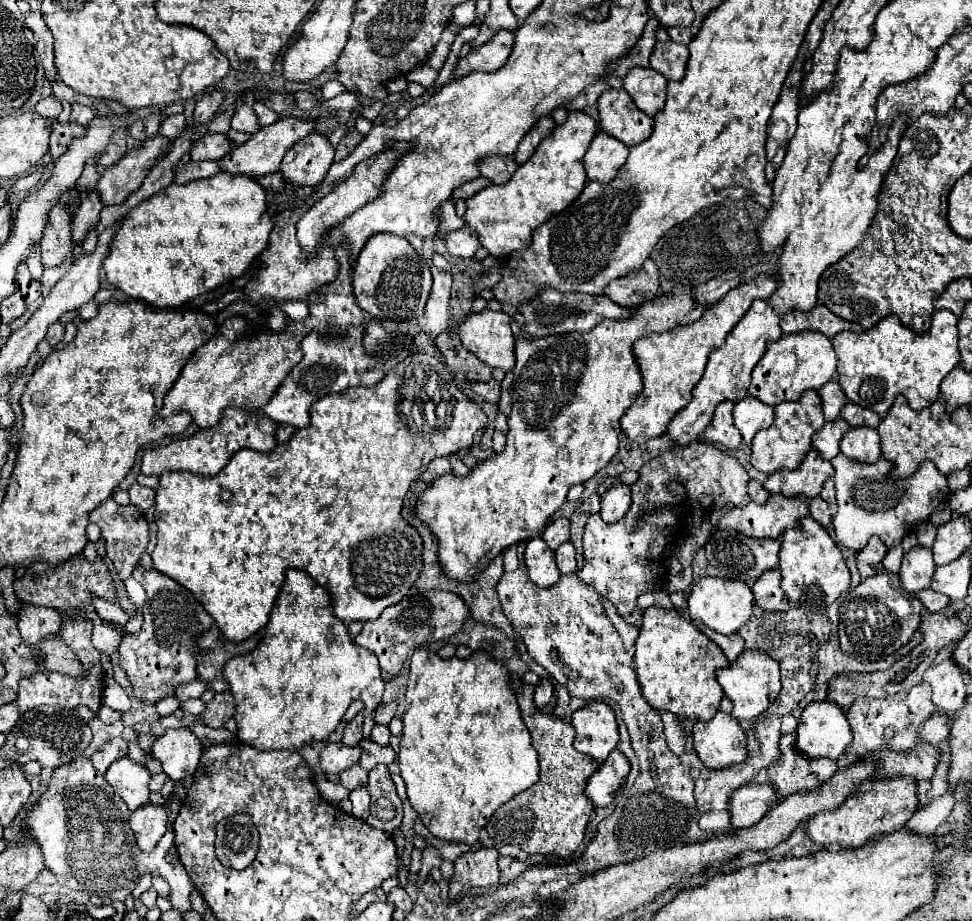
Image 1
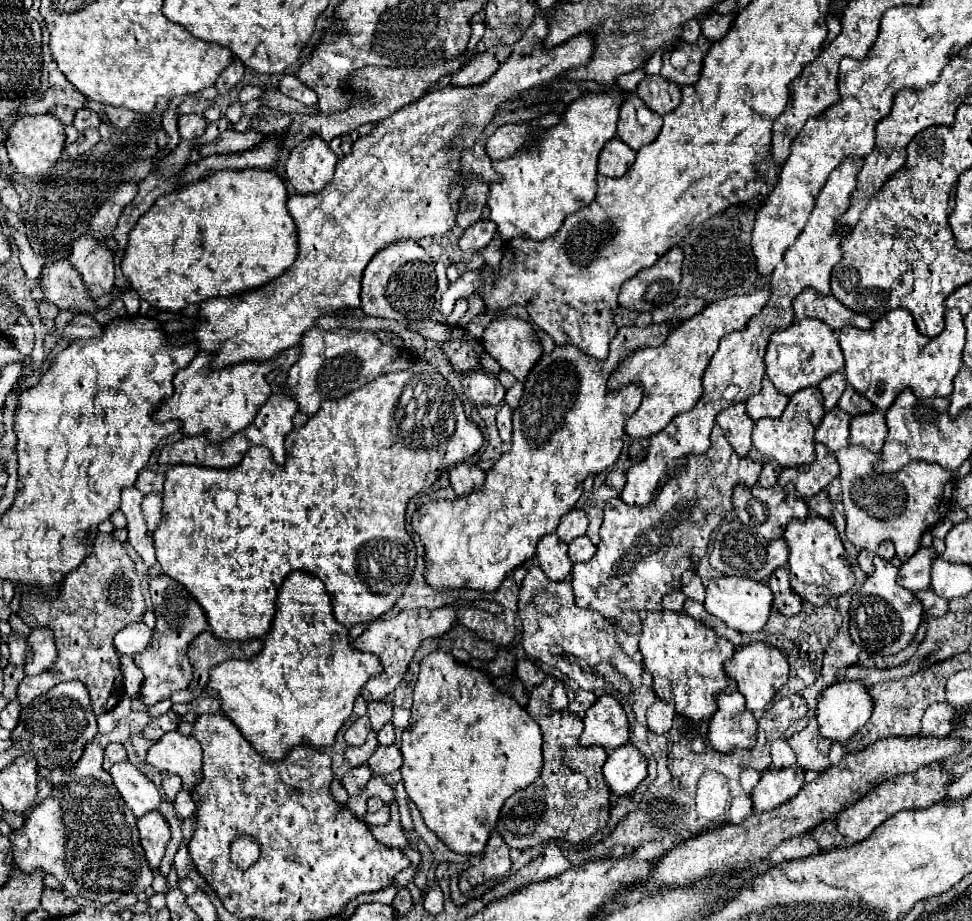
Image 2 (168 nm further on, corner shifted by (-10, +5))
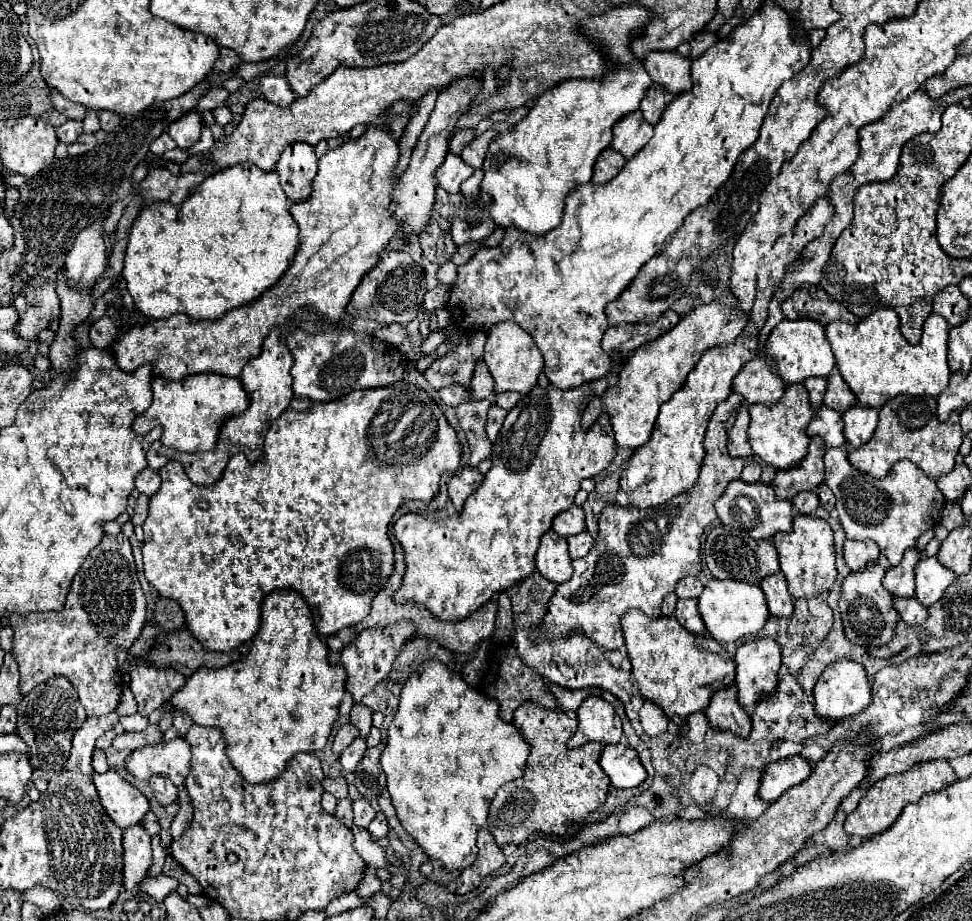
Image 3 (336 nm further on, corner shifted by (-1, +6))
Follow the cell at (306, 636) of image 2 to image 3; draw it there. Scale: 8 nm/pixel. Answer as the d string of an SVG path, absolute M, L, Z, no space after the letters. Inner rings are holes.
M273 591L263 601L261 627L253 639L249 655L243 661L231 663L223 669L201 667L171 697L171 713L181 711L187 713L197 725L221 729L229 761L249 783L273 781L285 771L285 765L289 759L293 759L293 755L323 749L339 717L337 707L345 693L345 675L341 667L329 667L327 645L317 635L311 617L313 615L307 611L307 603L303 603L299 595L293 591Z

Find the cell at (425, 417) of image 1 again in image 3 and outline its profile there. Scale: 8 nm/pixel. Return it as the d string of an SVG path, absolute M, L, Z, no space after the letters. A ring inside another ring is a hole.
M405 381L395 383L395 387L381 387L381 389L367 389L367 391L353 391L341 399L329 403L315 403L305 411L287 409L279 419L271 423L271 429L265 435L265 451L257 463L249 463L243 453L231 457L229 465L225 467L223 477L209 485L199 487L187 479L185 469L179 461L169 461L161 471L161 489L151 495L149 503L149 517L143 523L145 541L143 541L143 571L149 585L155 589L157 597L175 601L187 621L187 629L207 651L231 651L245 641L249 641L261 623L261 603L263 597L277 589L293 589L301 593L305 603L309 605L311 613L315 615L315 629L319 635L335 635L339 629L353 627L355 623L363 621L371 611L371 599L375 591L387 583L387 575L391 575L393 567L393 551L391 541L387 537L387 527L395 511L407 501L433 501L439 493L439 481L443 473L453 473L461 465L461 445L457 441L457 433L447 423L443 411L431 397Z

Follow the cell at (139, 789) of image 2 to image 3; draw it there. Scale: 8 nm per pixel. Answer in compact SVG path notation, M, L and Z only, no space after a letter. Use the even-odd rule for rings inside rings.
M109 769L103 775L93 773L91 781L95 783L103 809L119 829L137 825L149 811L147 797L127 783L115 769Z

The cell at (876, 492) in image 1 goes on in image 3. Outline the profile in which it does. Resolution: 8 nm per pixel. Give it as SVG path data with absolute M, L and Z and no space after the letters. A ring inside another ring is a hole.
M845 445L825 451L825 483L837 497L839 523L849 539L875 541L881 549L881 555L885 555L891 565L899 565L905 549L915 549L917 539L929 527L937 525L945 499L937 489L935 479L925 475L909 459L897 461L883 479L875 479L857 471L847 461L847 453L849 449Z

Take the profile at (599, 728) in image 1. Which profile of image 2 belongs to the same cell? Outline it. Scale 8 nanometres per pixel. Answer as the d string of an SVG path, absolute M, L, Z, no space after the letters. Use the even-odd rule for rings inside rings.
M600 696L584 716L582 746L602 746L608 752L628 742L628 718L622 704L612 696Z

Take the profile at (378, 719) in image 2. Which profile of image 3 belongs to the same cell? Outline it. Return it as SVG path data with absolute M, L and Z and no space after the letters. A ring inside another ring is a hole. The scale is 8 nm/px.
M355 703L353 709L351 709L351 723L359 729L359 733L363 737L367 737L369 729L371 729L371 709L369 707L363 707L361 703Z

